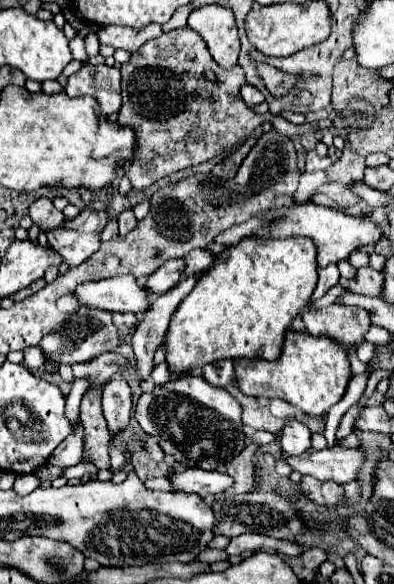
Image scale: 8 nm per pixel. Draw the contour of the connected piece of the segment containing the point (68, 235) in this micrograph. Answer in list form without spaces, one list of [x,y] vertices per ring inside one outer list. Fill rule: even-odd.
[[[83,210],[75,218],[65,220],[63,226],[49,230],[47,240],[53,246],[67,266],[79,266],[85,262],[101,244],[101,230],[107,224],[105,210]]]

